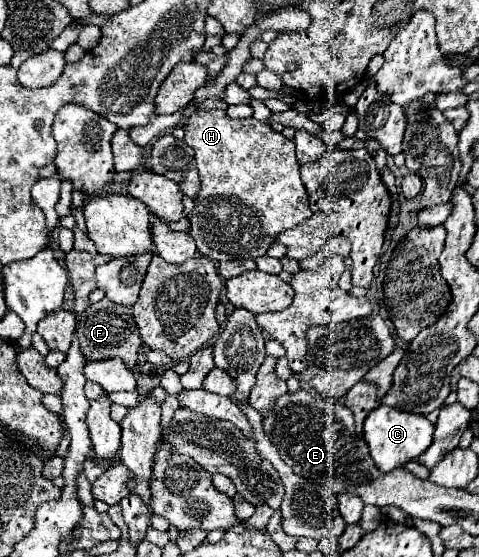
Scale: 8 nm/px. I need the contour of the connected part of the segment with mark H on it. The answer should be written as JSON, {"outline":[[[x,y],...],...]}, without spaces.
{"outline":[[[225,110],[193,112],[185,124],[185,142],[195,150],[197,170],[201,178],[201,192],[195,198],[195,212],[191,214],[191,230],[197,250],[215,260],[259,258],[275,242],[277,234],[297,226],[311,216],[307,190],[299,178],[299,162],[295,158],[295,142],[281,132],[273,132],[269,124],[255,118],[233,120]]]}

